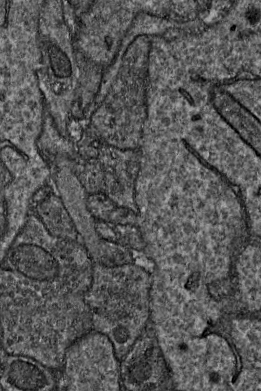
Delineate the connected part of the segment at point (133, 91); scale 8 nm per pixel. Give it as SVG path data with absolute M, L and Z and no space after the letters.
M140 35L133 41L123 57L122 66L106 98L89 120L89 124L108 145L119 149L139 148L147 116L146 90L150 48L150 38L146 35Z

